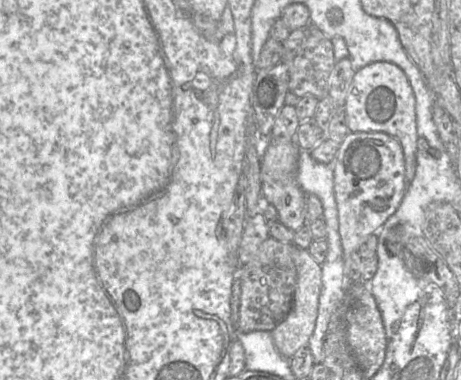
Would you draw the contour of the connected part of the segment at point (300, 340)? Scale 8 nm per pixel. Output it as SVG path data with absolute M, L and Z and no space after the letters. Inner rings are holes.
M294 245L292 259L297 269L297 284L293 306L286 318L271 331L276 349L288 359L291 359L301 348L308 345L316 324L322 286L321 265L316 262L308 250Z

